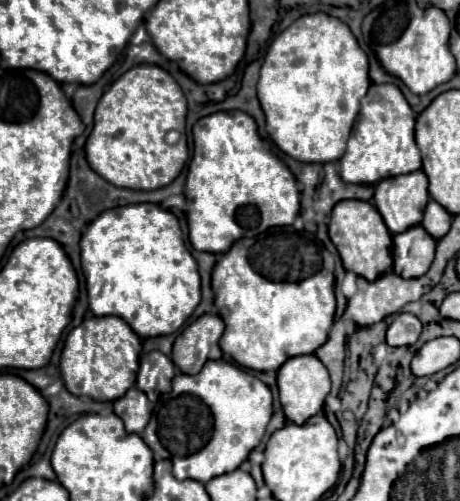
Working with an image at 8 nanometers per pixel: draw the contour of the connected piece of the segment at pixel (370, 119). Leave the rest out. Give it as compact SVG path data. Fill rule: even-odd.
M371 83L361 101L361 111L355 119L347 151L339 159L339 175L347 183L375 185L383 177L411 173L421 169L421 151L415 143L415 113L397 85Z

